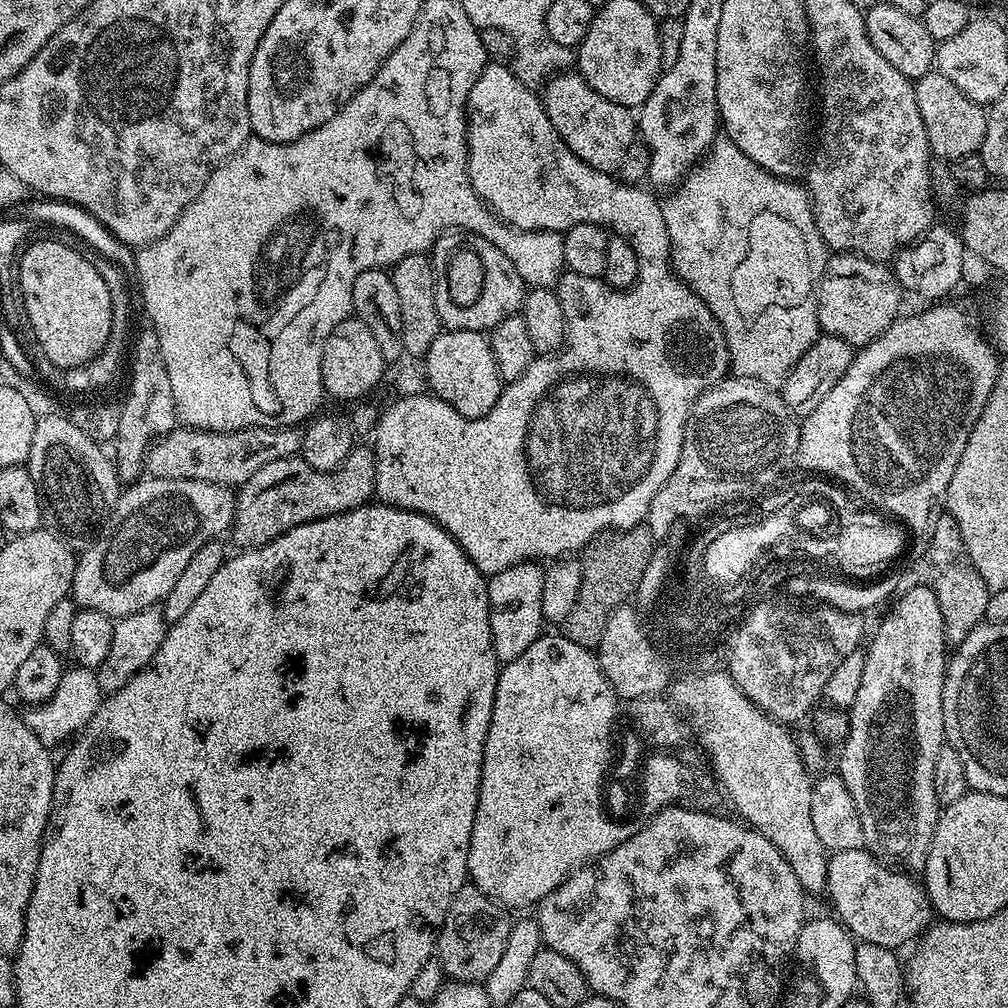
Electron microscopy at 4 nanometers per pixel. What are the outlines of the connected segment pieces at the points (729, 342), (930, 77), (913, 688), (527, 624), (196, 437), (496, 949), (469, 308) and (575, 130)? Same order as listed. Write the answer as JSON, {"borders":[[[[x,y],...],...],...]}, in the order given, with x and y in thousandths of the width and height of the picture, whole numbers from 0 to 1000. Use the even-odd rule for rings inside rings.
{"borders":[[[[721,137],[711,138],[706,144],[706,150],[679,176],[677,182],[670,188],[662,191],[663,198],[658,199],[659,215],[661,216],[661,228],[665,228],[665,240],[667,241],[667,266],[680,284],[687,287],[700,304],[704,304],[704,310],[716,323],[720,331],[720,343],[722,344],[722,360],[727,374],[738,373],[741,377],[751,377],[753,381],[763,383],[777,382],[778,376],[786,370],[786,364],[804,347],[804,343],[810,341],[810,336],[814,333],[813,320],[810,311],[810,284],[817,272],[817,264],[821,261],[823,253],[815,232],[812,232],[810,217],[806,211],[806,199],[799,188],[794,187],[785,178],[777,175],[769,175],[767,171],[761,171],[756,165],[752,165],[728,141]]],[[[928,69],[915,73],[907,81],[907,97],[911,97],[911,109],[915,113],[915,125],[919,125],[919,137],[930,159],[947,161],[967,155],[974,145],[974,137],[978,137],[977,104],[966,101],[938,77],[938,73]]],[[[905,581],[900,585],[902,587],[892,588],[893,596],[870,621],[865,640],[859,643],[859,665],[855,665],[855,681],[851,681],[851,692],[847,692],[841,710],[841,730],[832,743],[831,768],[847,792],[861,844],[883,861],[909,867],[919,855],[935,805],[931,788],[927,788],[927,759],[931,744],[938,740],[935,712],[938,636],[935,601],[931,601],[927,585],[919,581]]],[[[535,559],[511,560],[506,565],[498,565],[484,575],[486,597],[486,629],[490,637],[490,649],[497,660],[510,657],[541,626],[538,609],[538,573],[540,563]]],[[[176,423],[170,429],[158,434],[147,446],[145,468],[157,476],[191,476],[208,478],[221,484],[233,485],[250,473],[260,462],[276,458],[276,454],[288,454],[299,447],[299,426],[288,425],[237,425],[231,429],[202,429],[198,425]]],[[[464,875],[452,884],[452,889],[440,908],[440,914],[433,930],[432,951],[438,952],[437,960],[443,971],[458,976],[475,976],[483,973],[486,966],[490,966],[490,958],[494,958],[498,945],[502,942],[502,931],[506,931],[509,914],[504,913],[505,906],[491,893],[473,883],[472,878]]],[[[459,228],[441,229],[429,243],[427,257],[431,272],[431,300],[435,304],[435,315],[441,326],[483,330],[492,325],[498,315],[511,313],[519,307],[522,289],[520,277],[514,268],[510,268],[510,260],[506,260],[506,256],[502,256],[494,244],[482,240],[482,236]]],[[[571,69],[553,71],[539,87],[540,108],[558,141],[562,141],[577,161],[589,165],[589,169],[614,172],[622,149],[633,139],[633,123],[628,112],[613,101],[605,101],[605,97],[597,97]]]]}

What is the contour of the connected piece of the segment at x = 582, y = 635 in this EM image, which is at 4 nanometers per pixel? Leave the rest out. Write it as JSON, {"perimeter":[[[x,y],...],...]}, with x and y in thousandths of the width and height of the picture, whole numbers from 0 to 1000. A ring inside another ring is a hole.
{"perimeter":[[[638,519],[622,526],[596,528],[577,545],[574,553],[577,585],[573,585],[573,597],[569,597],[569,605],[565,605],[558,620],[558,629],[565,633],[565,637],[573,637],[573,641],[588,645],[595,642],[601,617],[605,617],[605,609],[609,609],[609,605],[613,605],[613,601],[621,598],[630,588],[643,564],[643,559],[647,557],[647,549],[652,540],[642,519]]]}

